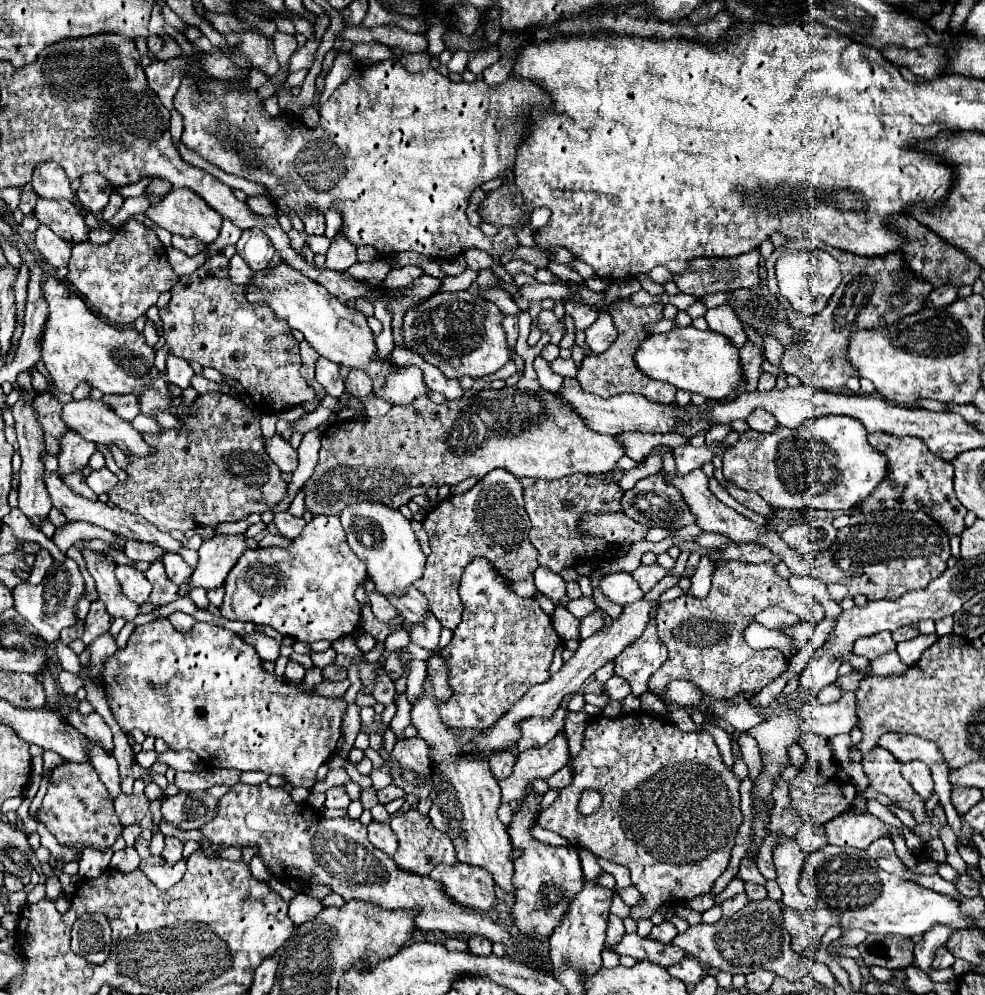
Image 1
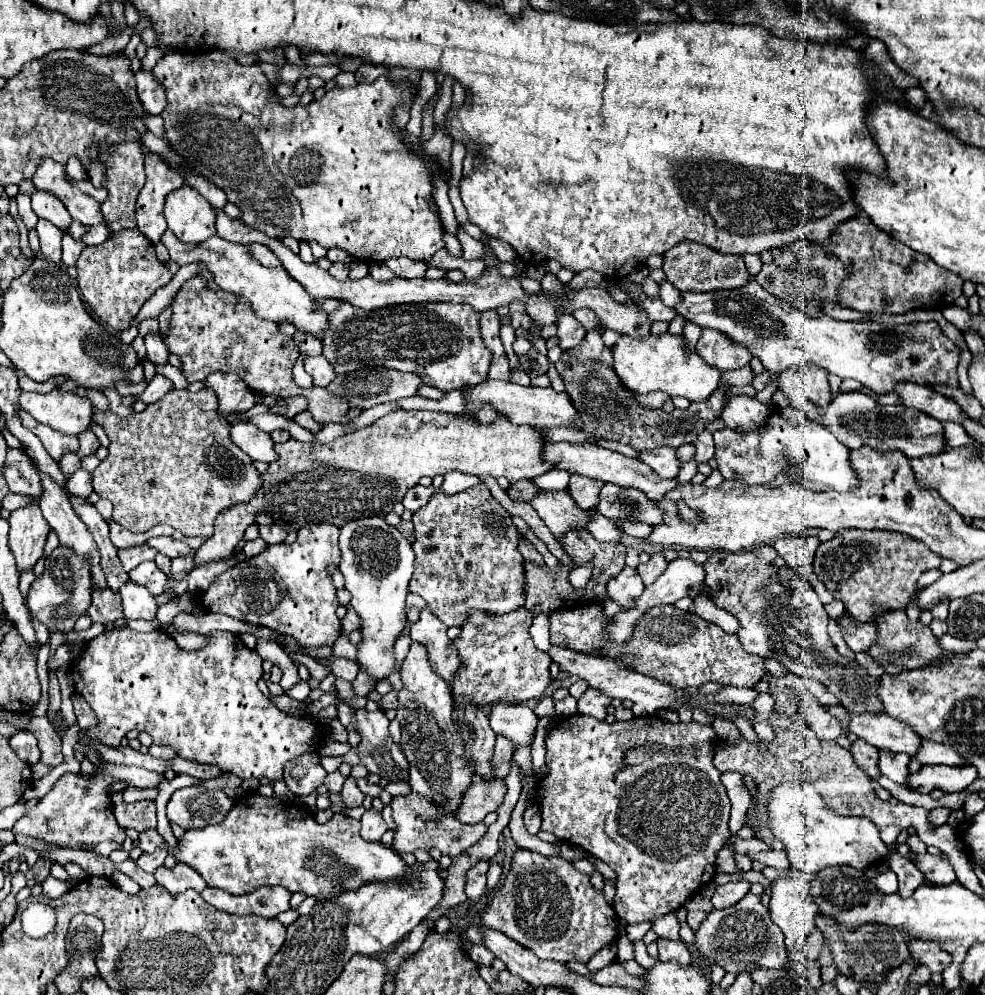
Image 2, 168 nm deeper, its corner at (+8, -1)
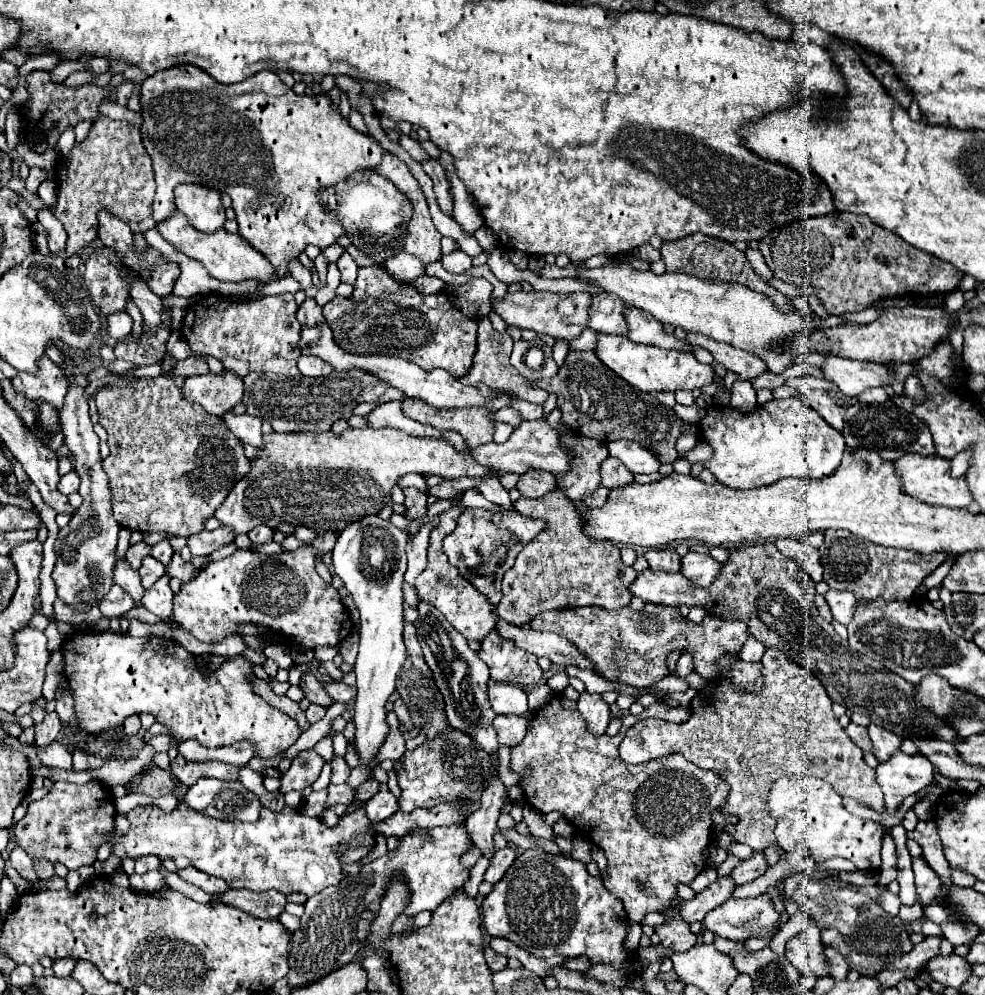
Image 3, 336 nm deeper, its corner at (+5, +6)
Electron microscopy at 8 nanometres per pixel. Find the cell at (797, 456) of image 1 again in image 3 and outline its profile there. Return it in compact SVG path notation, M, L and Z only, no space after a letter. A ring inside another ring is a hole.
M787 398L787 400L769 400L763 406L755 408L751 414L739 414L739 410L731 410L731 406L709 406L707 414L699 422L699 434L705 444L713 448L713 456L703 462L703 468L707 468L719 484L735 488L735 490L747 490L747 488L761 488L777 482L779 478L797 476L797 478L825 478L835 472L835 468L841 464L841 456L845 450L843 436L833 430L811 406L807 406L799 398Z

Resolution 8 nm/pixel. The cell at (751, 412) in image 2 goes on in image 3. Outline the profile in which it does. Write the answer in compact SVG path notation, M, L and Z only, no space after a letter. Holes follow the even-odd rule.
M735 380L733 388L731 388L731 406L741 410L741 412L751 412L755 410L755 390L751 386L751 382L743 382L743 380Z

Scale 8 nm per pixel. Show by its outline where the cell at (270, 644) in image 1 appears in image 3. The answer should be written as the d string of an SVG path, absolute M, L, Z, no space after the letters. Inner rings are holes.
M303 674L301 690L303 690L305 698L309 702L313 702L313 704L319 704L323 708L329 708L333 704L333 698L327 696L327 692L323 690L323 684L315 676L311 676L311 674Z

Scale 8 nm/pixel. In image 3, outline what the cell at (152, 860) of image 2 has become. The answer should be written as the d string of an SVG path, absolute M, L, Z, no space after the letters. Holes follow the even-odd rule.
M139 856L135 858L135 872L137 874L145 874L151 870L157 870L161 866L161 860L155 856Z

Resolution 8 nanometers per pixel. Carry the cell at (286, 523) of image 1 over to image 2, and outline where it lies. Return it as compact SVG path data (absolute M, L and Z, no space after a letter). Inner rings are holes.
M272 523L272 525L262 525L260 527L260 537L266 541L266 543L282 543L286 539L288 531L284 527L280 527L278 523Z

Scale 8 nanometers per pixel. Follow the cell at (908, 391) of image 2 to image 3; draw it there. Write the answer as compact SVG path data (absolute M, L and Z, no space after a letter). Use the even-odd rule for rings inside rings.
M827 356L819 370L823 372L825 380L837 384L847 396L857 396L859 392L875 386L891 386L891 372L881 364L867 360Z

